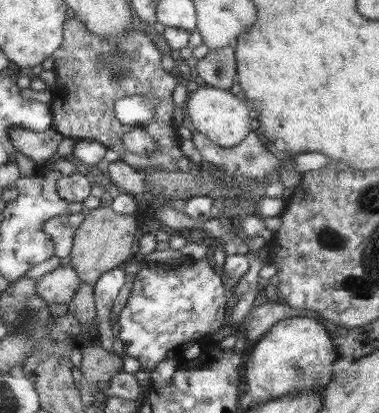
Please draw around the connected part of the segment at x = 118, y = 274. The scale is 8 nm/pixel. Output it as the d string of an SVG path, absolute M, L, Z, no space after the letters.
M122 267L112 269L102 273L102 275L94 282L93 285L93 300L95 303L95 321L98 327L97 343L102 343L101 348L106 351L111 351L112 346L109 343L111 337L112 326L110 323L110 308L118 289L124 285L126 274Z

